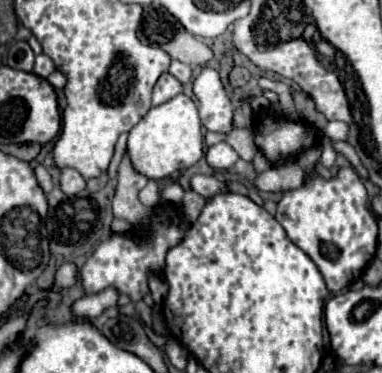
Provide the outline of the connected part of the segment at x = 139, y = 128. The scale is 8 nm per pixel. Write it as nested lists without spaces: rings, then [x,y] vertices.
[[[178,94],[172,100],[150,108],[148,114],[130,130],[128,152],[134,168],[152,180],[160,180],[172,172],[194,166],[204,156],[202,124],[194,100],[186,94]]]

